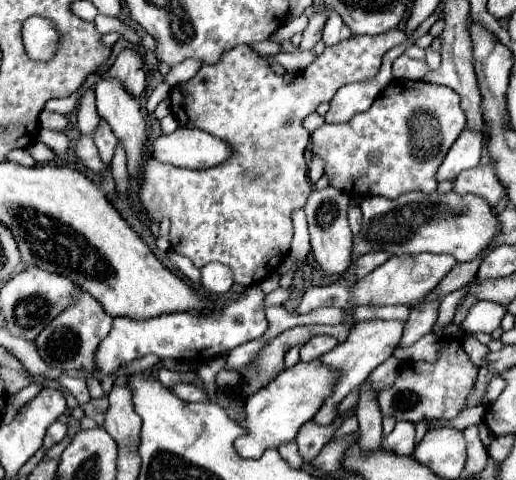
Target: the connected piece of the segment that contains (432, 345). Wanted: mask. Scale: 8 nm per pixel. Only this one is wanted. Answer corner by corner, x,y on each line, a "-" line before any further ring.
429,333
429,335
423,335
413,347
397,347
395,349
395,357
399,361
435,361
437,357
437,351
439,351
439,339

